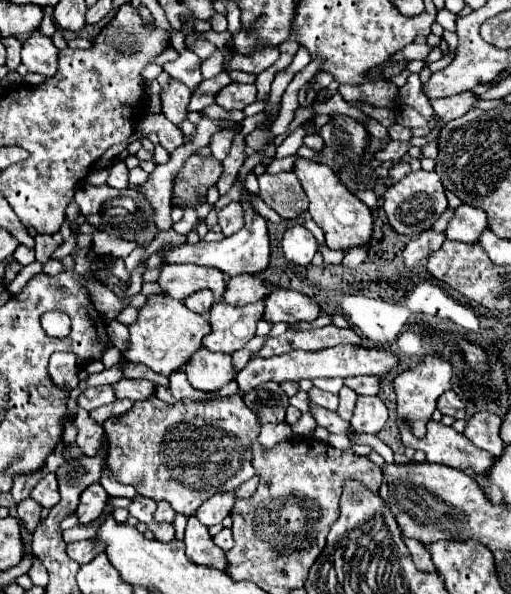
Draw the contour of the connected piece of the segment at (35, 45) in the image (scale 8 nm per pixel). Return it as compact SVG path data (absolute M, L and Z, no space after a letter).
M39 30L23 42L21 58L29 72L41 74L45 78L51 78L57 72L57 48L53 46L51 38Z

